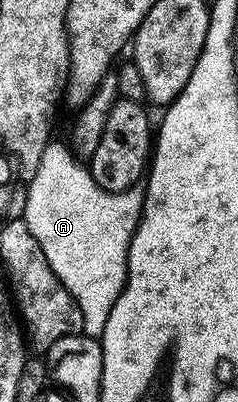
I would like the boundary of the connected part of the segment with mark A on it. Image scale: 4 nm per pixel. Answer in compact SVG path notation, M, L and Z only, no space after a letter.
M58 140L44 148L40 168L26 190L24 221L36 236L36 244L44 248L52 272L76 300L82 313L82 333L101 339L112 304L126 287L126 261L134 230L142 219L143 191L131 188L113 194L100 188L89 169Z

